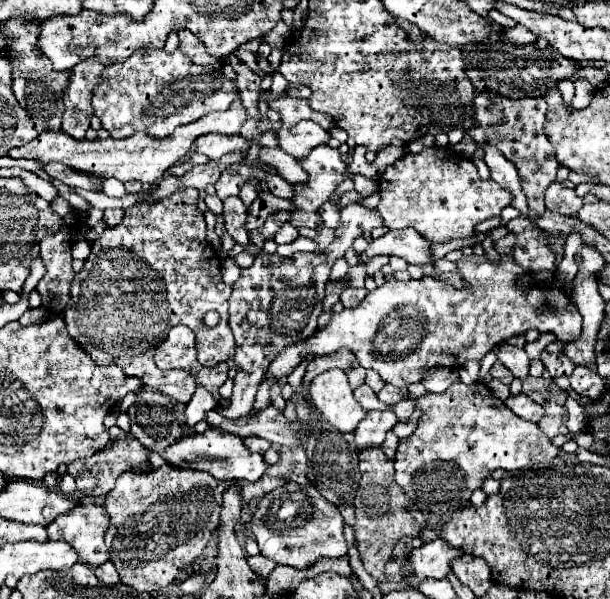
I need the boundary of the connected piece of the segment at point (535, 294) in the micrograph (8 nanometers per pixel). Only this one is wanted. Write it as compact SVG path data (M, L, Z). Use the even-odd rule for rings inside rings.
M505 235L503 239L495 241L493 247L499 253L499 261L491 263L487 255L471 255L457 261L457 269L463 279L463 287L455 289L449 283L435 279L435 277L421 277L421 279L409 279L409 281L385 281L385 285L377 287L375 291L367 293L367 297L361 301L355 309L343 309L341 313L335 313L331 321L319 329L309 339L287 347L269 367L265 377L287 377L309 353L313 355L329 355L341 347L347 347L353 351L365 369L375 369L383 381L405 387L409 383L421 381L423 373L433 367L461 367L471 359L483 359L487 351L493 351L495 345L507 341L509 337L523 335L527 329L537 329L539 333L553 333L557 341L573 341L581 335L581 315L577 311L577 305L569 295L565 295L561 289L551 287L535 287L535 285L519 285L519 279L527 275L517 267L517 261L513 259L513 247L517 245L517 239L513 235Z

